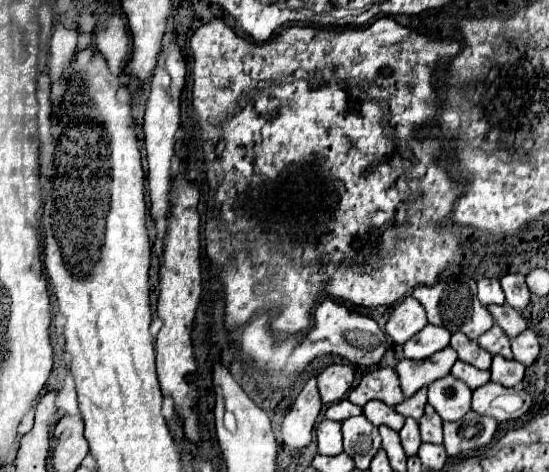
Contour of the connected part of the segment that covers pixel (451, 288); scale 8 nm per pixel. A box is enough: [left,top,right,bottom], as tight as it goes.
[411,278,493,340]

